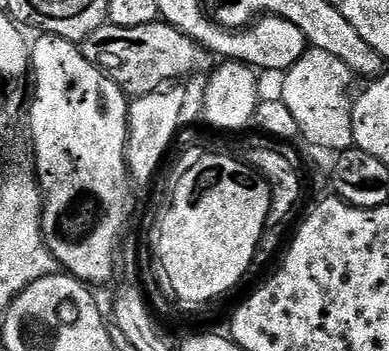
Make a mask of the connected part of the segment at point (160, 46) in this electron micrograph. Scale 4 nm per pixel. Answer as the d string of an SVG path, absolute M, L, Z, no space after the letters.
M110 22L102 24L81 41L85 58L100 68L128 97L160 91L182 76L212 71L213 57L207 49L177 30L172 24L156 22L145 26L122 28Z

